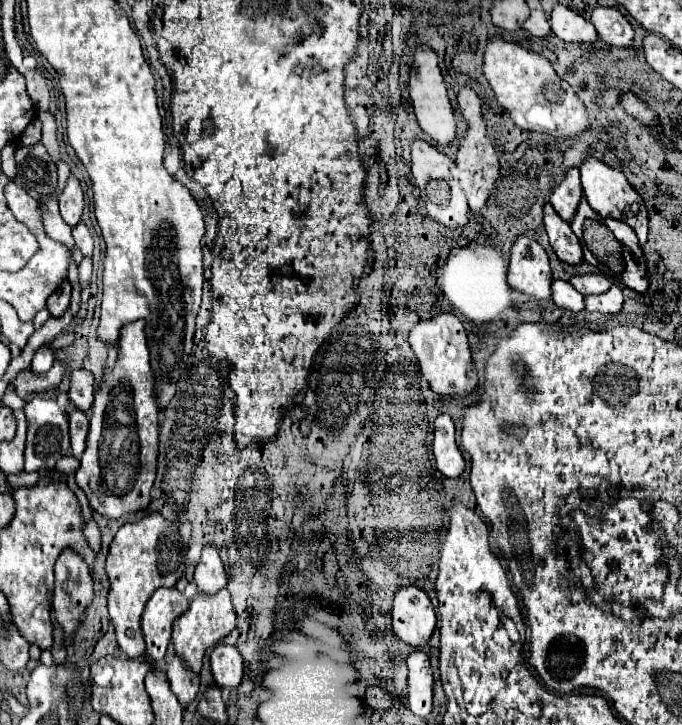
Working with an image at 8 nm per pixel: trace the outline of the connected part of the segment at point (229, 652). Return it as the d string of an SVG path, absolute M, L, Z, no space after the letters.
M219 643L211 653L211 671L217 687L235 689L243 677L243 659L239 649Z

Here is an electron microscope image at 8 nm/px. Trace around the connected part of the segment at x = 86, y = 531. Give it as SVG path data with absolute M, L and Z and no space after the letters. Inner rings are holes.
M85 519L85 525L83 525L83 535L89 543L89 547L93 551L99 551L99 527L93 519Z

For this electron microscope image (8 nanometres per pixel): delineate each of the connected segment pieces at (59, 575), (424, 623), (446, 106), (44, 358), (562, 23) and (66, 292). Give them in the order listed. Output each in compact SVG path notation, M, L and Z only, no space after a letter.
M63 551L55 563L53 609L65 631L65 645L71 645L71 637L91 599L93 579L89 575L89 567L77 551Z
M403 587L393 599L393 633L411 645L423 649L435 631L435 611L425 591Z
M419 47L415 53L415 67L413 73L409 75L409 93L413 99L413 109L419 121L419 127L437 143L449 145L455 139L457 133L457 121L455 121L455 111L451 107L451 101L447 97L447 87L443 81L443 75L437 65L437 55L429 49Z
M41 346L32 359L31 366L33 371L37 374L47 372L54 362L54 352L56 353L53 349Z
M557 5L553 9L551 31L565 43L595 43L597 41L597 31L593 23L563 5Z
M69 281L61 285L61 289L57 289L57 293L53 293L47 299L47 311L51 313L51 317L63 317L67 307L69 307L69 297L71 297L71 285Z

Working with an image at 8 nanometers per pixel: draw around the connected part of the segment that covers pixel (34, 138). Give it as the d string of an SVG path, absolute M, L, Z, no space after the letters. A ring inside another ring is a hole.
M36 117L21 134L21 137L19 138L20 144L23 146L31 146L40 142L42 138L41 131L42 123Z

